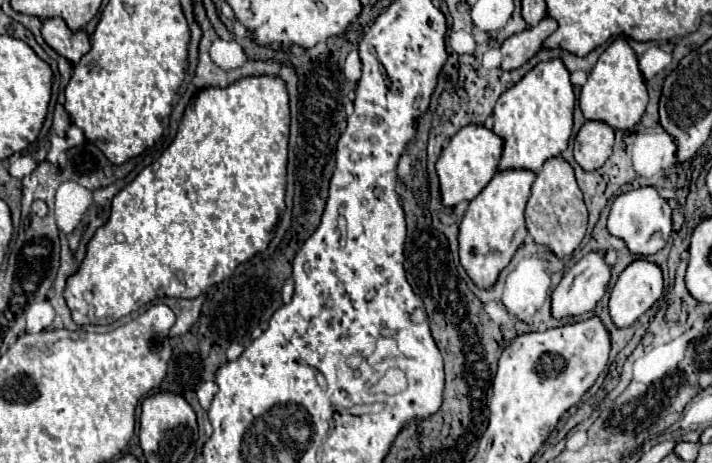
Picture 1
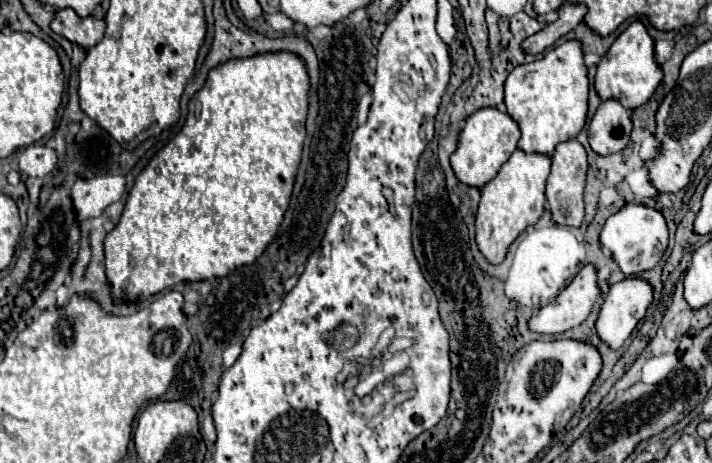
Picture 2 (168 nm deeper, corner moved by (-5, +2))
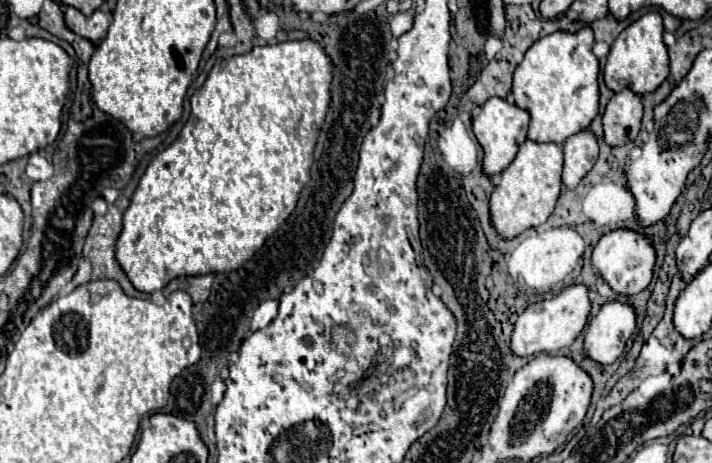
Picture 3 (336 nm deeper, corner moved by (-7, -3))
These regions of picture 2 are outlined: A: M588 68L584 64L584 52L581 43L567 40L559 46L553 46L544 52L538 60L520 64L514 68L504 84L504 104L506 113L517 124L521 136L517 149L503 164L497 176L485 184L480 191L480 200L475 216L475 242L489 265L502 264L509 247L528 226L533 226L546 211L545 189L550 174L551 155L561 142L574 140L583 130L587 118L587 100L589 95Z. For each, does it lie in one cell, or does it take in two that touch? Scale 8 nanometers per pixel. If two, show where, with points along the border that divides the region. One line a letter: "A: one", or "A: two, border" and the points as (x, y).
A: two, border (517, 149), (527, 153), (543, 153), (550, 156)

